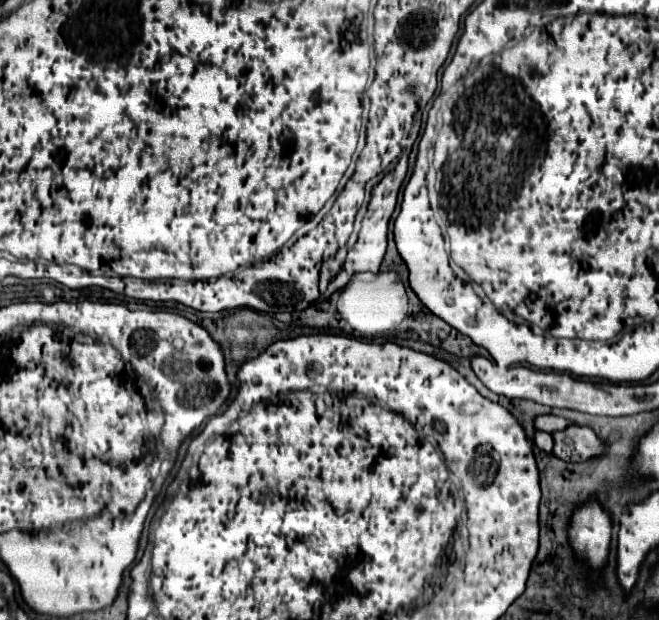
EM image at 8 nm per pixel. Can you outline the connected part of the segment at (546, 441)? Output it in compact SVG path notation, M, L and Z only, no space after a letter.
M536 431L536 433L534 433L534 445L536 445L540 451L550 453L550 451L552 451L552 435L550 435L550 433L544 433L544 431Z

